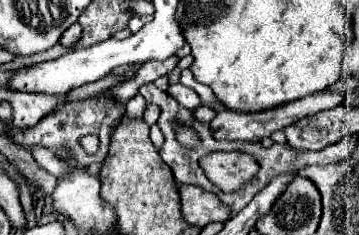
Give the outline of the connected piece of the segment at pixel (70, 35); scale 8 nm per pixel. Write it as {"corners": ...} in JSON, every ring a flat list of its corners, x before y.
{"corners":[[73,24,69,30,63,32,59,44,65,48,71,48,75,42,79,42,79,38,81,38,81,24]]}

